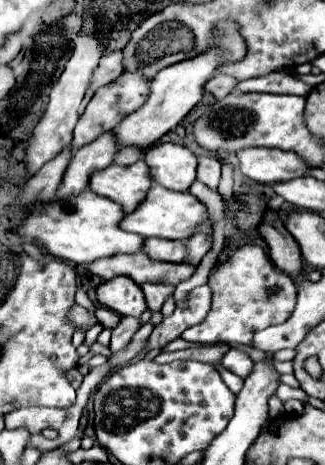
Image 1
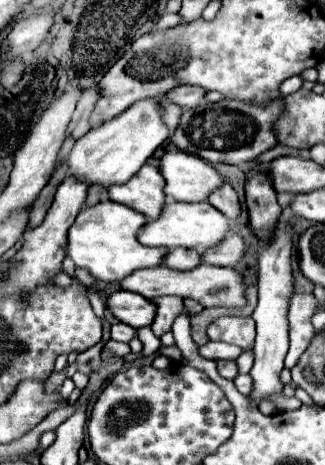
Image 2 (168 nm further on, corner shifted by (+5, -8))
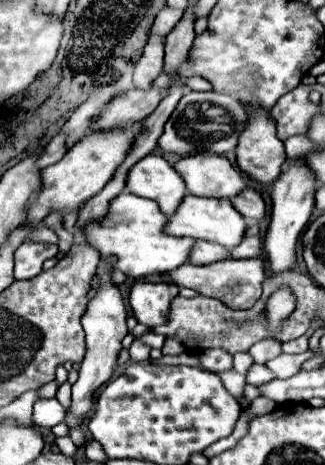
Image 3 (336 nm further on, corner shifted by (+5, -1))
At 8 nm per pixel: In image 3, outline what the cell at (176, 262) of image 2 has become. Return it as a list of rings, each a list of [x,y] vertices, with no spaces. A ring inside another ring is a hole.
[[[196,241],[194,249],[192,249],[192,257],[190,263],[194,265],[210,265],[222,259],[230,259],[230,251],[222,245],[210,243],[210,241]]]

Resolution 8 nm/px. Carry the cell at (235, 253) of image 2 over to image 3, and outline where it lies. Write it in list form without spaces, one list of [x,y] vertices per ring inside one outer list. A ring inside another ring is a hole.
[[[252,225],[248,227],[248,233],[244,235],[244,241],[232,249],[232,257],[236,259],[250,259],[262,255],[262,239],[260,239],[260,227]]]

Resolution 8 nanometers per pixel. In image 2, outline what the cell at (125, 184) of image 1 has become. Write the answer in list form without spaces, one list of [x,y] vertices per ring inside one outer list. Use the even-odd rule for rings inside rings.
[[[144,164],[126,184],[110,186],[108,198],[154,220],[156,216],[160,216],[160,210],[166,200],[164,178],[160,176],[158,168]]]

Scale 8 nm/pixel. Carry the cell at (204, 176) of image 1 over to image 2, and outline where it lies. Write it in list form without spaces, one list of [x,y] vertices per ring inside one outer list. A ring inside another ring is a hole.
[[[224,182],[218,190],[214,190],[214,192],[210,194],[208,202],[210,202],[214,208],[218,208],[224,216],[228,216],[230,220],[236,220],[238,214],[240,214],[238,196],[236,196],[234,188],[232,188],[228,182]]]

